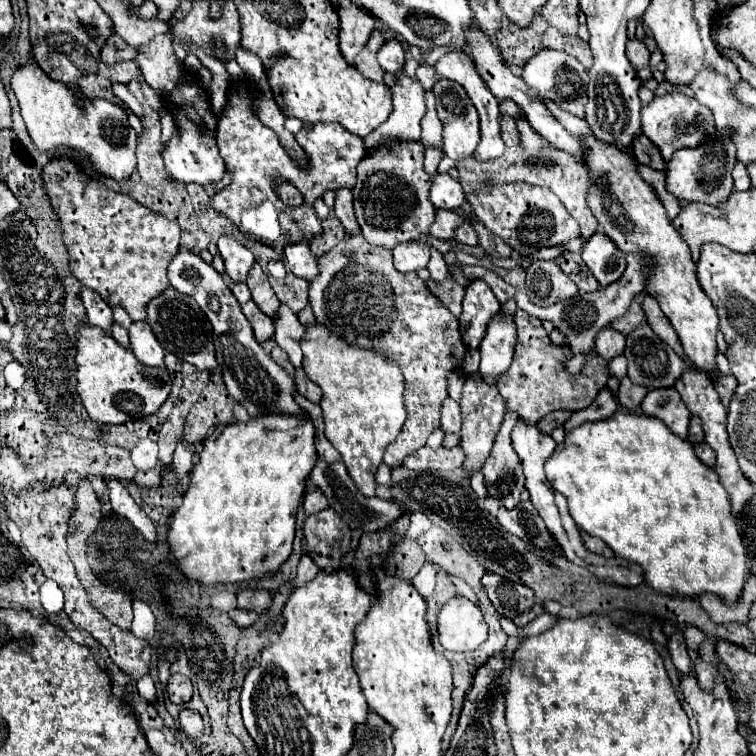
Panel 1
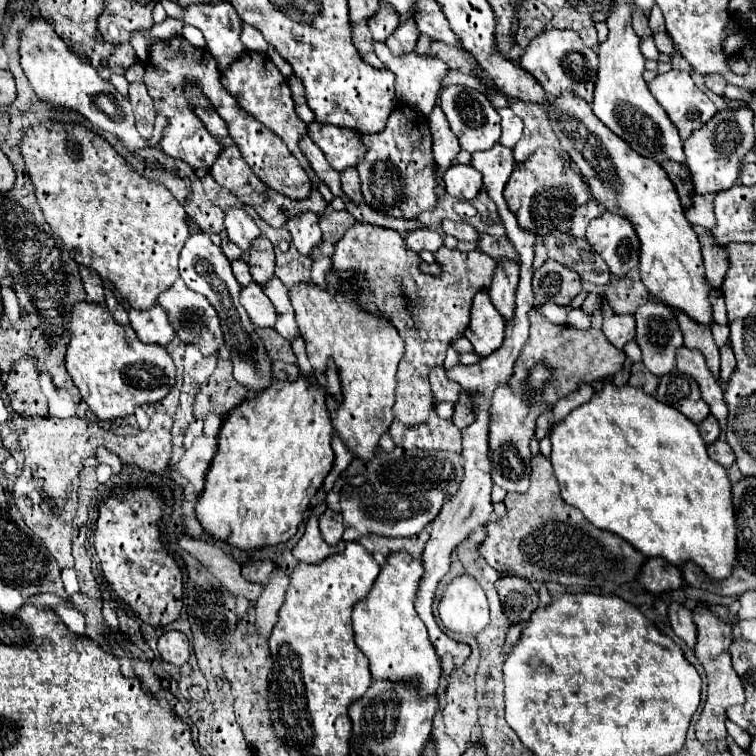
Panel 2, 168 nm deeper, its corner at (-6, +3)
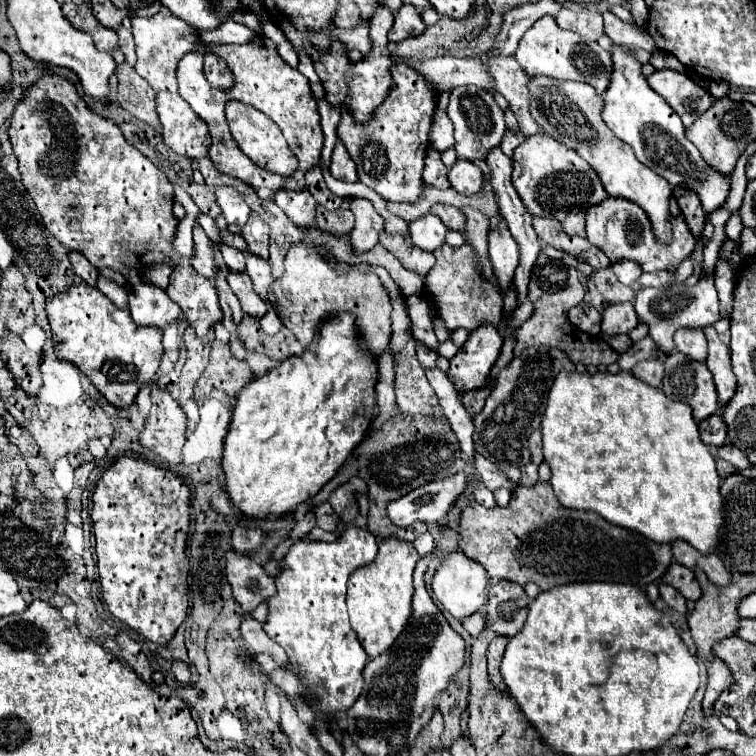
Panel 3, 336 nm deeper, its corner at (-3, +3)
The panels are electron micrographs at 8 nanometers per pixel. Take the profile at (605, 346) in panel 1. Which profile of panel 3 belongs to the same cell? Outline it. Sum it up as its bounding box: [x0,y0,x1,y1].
[602,303,638,335]

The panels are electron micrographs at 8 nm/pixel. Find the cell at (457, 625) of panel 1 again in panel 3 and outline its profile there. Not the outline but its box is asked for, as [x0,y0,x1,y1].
[432,551,490,621]

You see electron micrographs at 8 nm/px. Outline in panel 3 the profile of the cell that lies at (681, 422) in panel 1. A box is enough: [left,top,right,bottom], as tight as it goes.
[662,353,718,421]

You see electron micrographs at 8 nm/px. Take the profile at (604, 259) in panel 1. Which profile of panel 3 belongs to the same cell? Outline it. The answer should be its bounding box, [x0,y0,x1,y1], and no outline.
[586,197,696,271]

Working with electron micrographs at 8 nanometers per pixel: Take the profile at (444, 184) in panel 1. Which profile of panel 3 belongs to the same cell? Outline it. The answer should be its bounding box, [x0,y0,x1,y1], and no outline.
[448,159,484,195]

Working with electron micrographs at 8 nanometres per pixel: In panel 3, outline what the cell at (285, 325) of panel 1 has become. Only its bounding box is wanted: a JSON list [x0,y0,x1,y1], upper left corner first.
[244,251,274,301]

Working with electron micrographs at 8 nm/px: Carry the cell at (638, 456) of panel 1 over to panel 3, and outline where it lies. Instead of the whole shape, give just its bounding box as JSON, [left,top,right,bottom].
[542,371,722,553]

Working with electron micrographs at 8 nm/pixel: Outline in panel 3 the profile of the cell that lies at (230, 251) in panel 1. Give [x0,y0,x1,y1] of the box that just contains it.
[214,185,250,227]

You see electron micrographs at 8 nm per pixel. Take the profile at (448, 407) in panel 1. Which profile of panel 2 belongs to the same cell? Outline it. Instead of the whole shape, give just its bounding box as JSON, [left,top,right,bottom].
[431,367,463,405]

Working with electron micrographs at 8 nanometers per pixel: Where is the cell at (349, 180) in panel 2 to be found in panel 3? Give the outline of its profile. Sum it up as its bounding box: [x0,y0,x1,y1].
[330,139,358,183]

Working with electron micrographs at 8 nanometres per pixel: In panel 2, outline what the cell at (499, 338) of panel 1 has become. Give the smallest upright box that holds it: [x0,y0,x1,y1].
[489,261,519,321]

